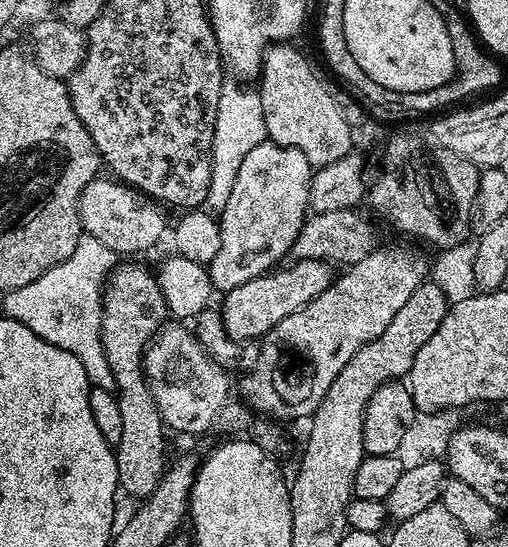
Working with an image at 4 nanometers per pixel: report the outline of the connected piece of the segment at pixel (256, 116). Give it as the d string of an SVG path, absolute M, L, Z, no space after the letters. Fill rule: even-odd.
M227 81L221 86L211 149L211 185L204 202L204 206L213 213L219 213L227 205L231 188L235 185L235 177L239 177L239 169L243 166L247 153L251 153L255 145L266 142L267 139L260 94L249 87L252 86L242 85L237 81Z

